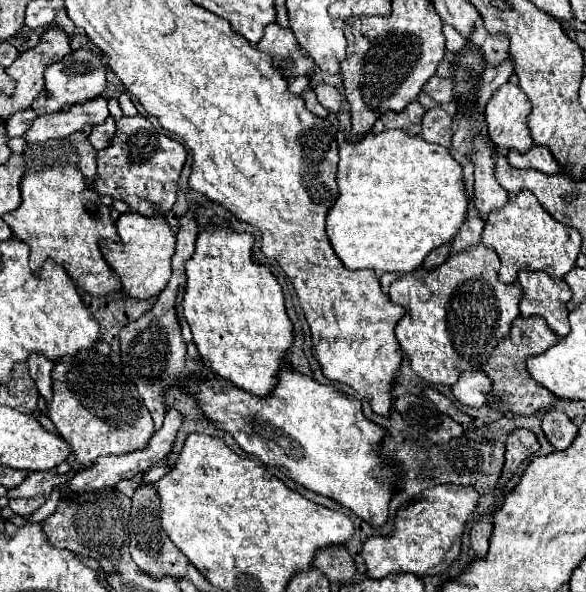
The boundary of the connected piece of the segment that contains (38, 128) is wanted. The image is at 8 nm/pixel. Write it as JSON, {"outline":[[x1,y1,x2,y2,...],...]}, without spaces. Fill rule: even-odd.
{"outline":[[99,96,91,102,85,102,81,106,71,106,67,110,39,116,33,120,31,128,23,134,27,144,29,142,45,142,51,138,65,138,73,132,83,130,85,126,99,126,99,122,105,122,109,116,107,110,107,98]]}

